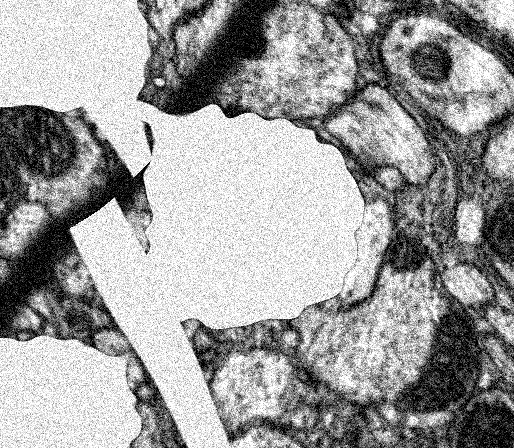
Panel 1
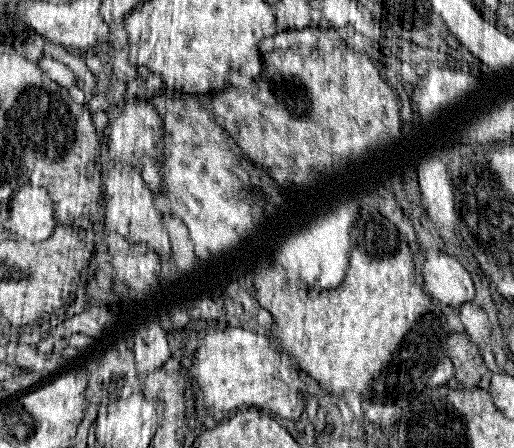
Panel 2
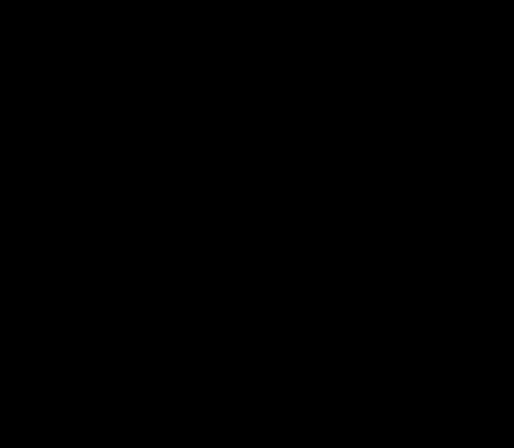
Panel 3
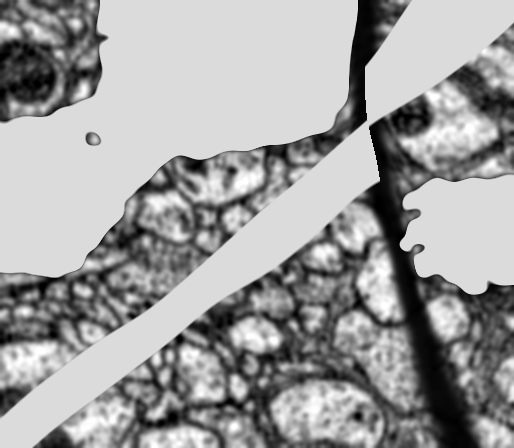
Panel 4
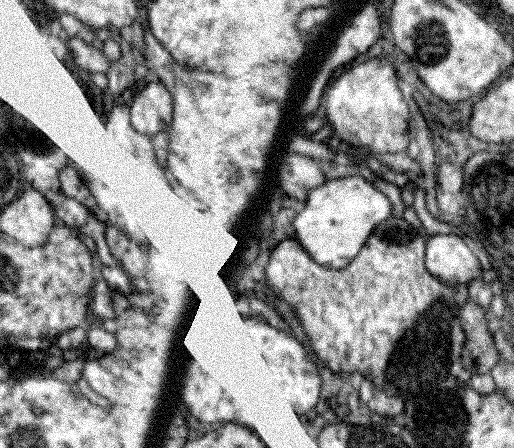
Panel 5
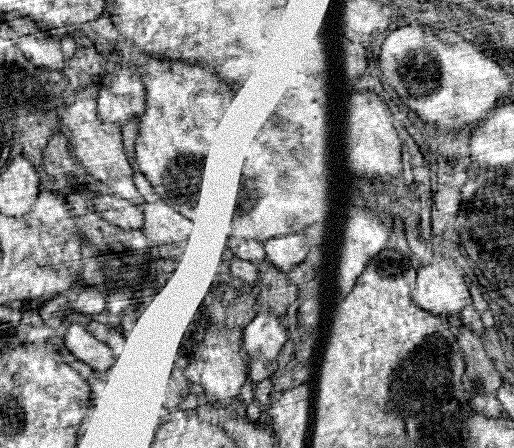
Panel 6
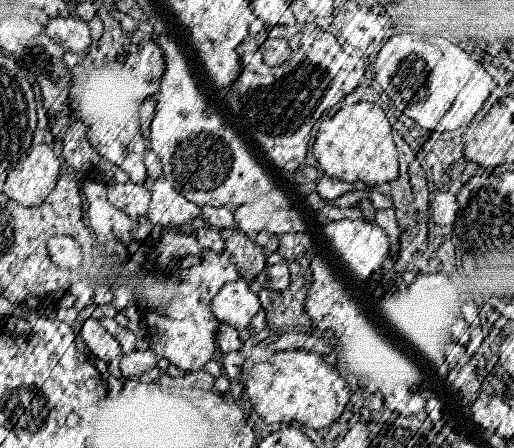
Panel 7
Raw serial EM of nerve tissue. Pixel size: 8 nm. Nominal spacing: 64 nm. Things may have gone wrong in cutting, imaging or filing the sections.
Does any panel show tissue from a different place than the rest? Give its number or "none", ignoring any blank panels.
none

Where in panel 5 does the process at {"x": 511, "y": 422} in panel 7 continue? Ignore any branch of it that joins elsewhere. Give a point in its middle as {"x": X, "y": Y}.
{"x": 513, "y": 383}

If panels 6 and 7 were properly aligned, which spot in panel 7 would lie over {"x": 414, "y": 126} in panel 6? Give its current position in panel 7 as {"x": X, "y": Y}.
{"x": 410, "y": 135}

